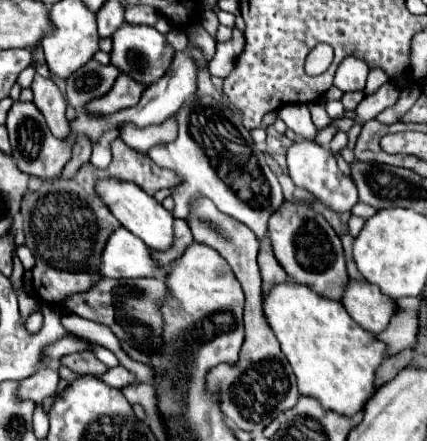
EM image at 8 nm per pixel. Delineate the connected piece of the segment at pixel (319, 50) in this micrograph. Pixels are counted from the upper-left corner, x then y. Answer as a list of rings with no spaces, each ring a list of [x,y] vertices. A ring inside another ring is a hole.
[[[320,43],[312,49],[305,59],[305,71],[310,76],[316,76],[325,72],[334,58],[334,52],[330,45]]]

